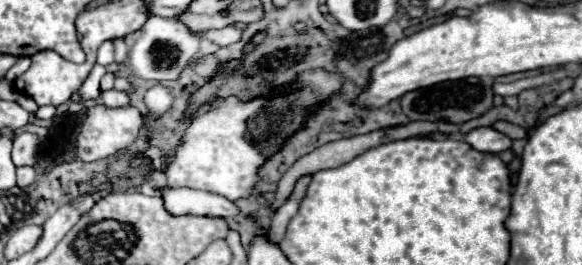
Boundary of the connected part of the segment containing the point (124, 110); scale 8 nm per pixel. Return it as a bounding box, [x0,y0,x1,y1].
[77,103,145,161]

